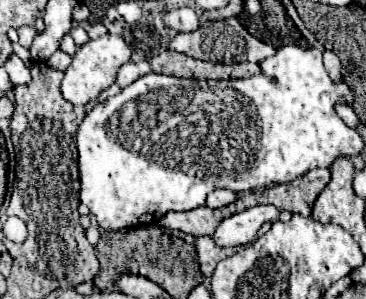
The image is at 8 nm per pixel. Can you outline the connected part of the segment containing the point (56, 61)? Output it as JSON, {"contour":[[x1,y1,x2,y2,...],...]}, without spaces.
{"contour":[[60,49,60,51,56,51,56,53,54,53,46,63,48,63,50,67,54,67,54,69,66,71,68,65,70,65,70,61,72,61,72,55,68,55,68,53,64,53,64,51]]}

